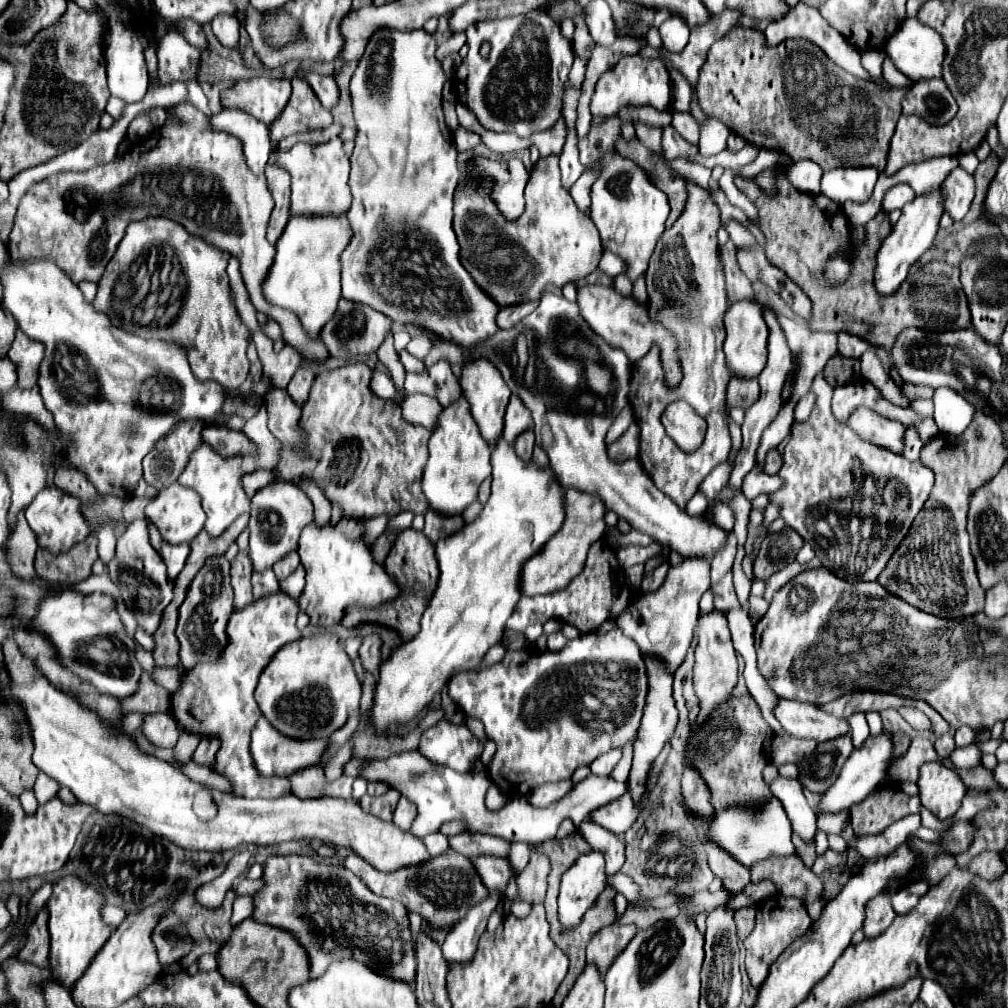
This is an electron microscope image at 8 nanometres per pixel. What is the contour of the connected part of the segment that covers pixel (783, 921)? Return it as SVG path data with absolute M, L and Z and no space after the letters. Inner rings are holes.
M777 895L775 899L771 899L769 903L771 907L765 911L765 907L759 907L757 909L757 915L755 915L755 927L753 931L749 933L749 937L743 941L745 945L745 951L747 951L747 957L745 957L745 969L751 977L751 983L755 987L759 987L763 983L763 979L767 977L769 973L769 967L773 965L773 961L783 953L783 949L787 949L787 945L791 945L791 941L795 941L797 937L801 937L809 925L813 923L805 911L805 905L803 901L799 899L793 899L793 897L783 897L783 895Z

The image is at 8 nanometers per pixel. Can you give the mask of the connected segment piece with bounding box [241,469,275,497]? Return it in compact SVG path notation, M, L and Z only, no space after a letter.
M257 469L257 471L253 471L253 473L245 473L245 475L241 477L241 483L243 483L243 489L245 489L247 497L253 497L257 489L261 489L261 487L267 485L267 483L271 483L273 479L275 479L275 477L273 477L271 471Z

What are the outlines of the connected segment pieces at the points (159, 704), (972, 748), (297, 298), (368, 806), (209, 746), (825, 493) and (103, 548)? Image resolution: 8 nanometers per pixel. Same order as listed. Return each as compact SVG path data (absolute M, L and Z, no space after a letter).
M143 671L141 679L139 679L139 687L133 695L127 695L123 699L119 699L121 709L129 711L139 711L139 713L167 713L169 705L167 705L167 691L157 689L157 685L153 683L153 679L149 677L147 671Z
M967 745L967 747L957 747L951 753L951 763L961 769L961 771L971 771L977 765L981 765L981 751L977 745Z
M291 217L283 235L275 243L275 261L263 279L263 295L275 305L293 311L305 333L317 339L323 325L335 315L337 301L341 297L341 265L339 255L351 239L347 217Z
M389 789L387 793L383 793L383 795L379 795L379 797L363 795L359 803L361 803L363 811L367 811L367 813L371 813L371 815L375 815L375 817L381 817L383 821L391 821L399 797L401 797L401 793L399 793L397 789Z
M203 737L201 743L199 743L199 747L193 753L193 761L199 763L199 765L211 765L217 749L219 749L219 739Z
M823 373L815 377L811 391L817 395L813 413L809 415L807 421L793 423L789 441L783 453L783 467L779 471L783 485L781 489L769 493L769 503L779 509L785 523L797 529L797 519L805 517L809 507L819 507L819 505L827 505L829 501L849 497L857 489L857 475L855 475L855 465L853 465L855 459L859 459L861 465L867 465L867 469L875 475L877 471L883 471L885 481L897 479L901 485L905 485L913 507L921 507L931 493L933 471L921 461L907 461L899 453L893 453L885 447L871 445L863 441L851 429L847 429L845 425L837 423L837 419L831 413L833 387L823 379Z
M99 523L99 527L101 529L97 531L97 541L99 541L97 551L99 551L99 559L107 565L115 555L117 539L115 539L115 535L113 535L113 531L111 531L111 527L107 523Z

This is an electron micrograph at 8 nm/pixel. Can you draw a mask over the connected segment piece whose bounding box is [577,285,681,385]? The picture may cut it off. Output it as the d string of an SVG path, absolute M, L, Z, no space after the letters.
M583 285L577 287L577 305L581 311L581 317L587 321L587 325L607 341L607 345L625 351L629 361L641 359L653 345L661 349L661 361L665 367L667 383L677 385L679 383L679 355L677 355L677 341L675 337L661 327L659 323L653 323L647 315L647 305L637 303L633 297L623 297L615 293L611 287L605 285Z

